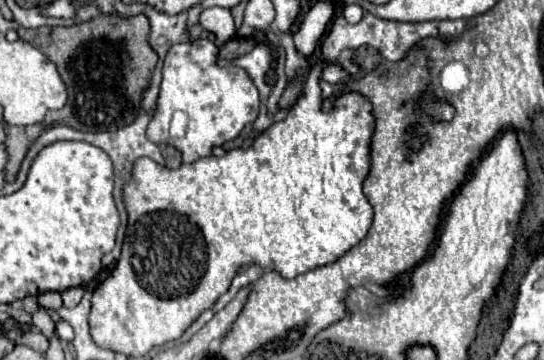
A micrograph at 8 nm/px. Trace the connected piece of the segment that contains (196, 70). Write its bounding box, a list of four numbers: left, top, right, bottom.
[148,38,260,162]

